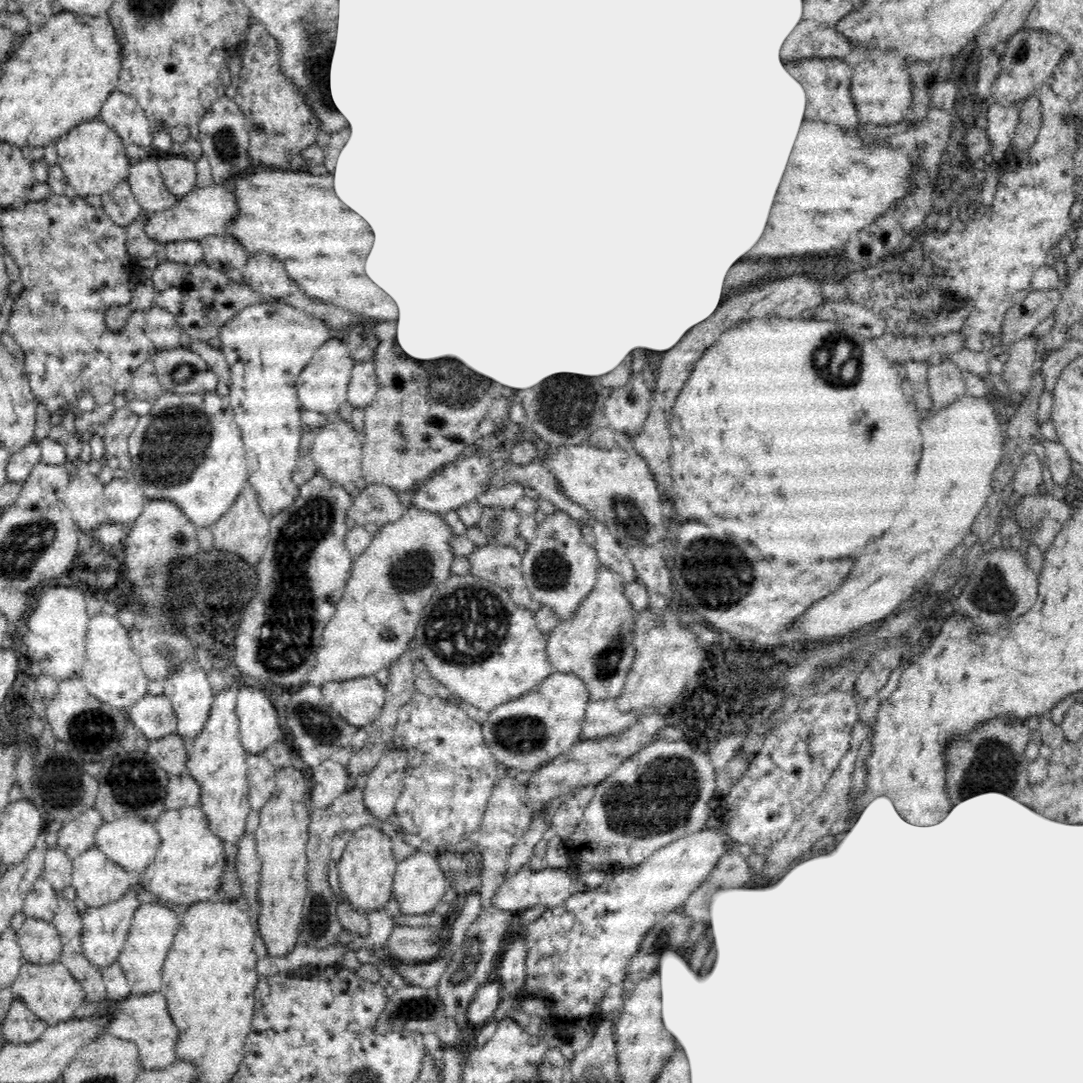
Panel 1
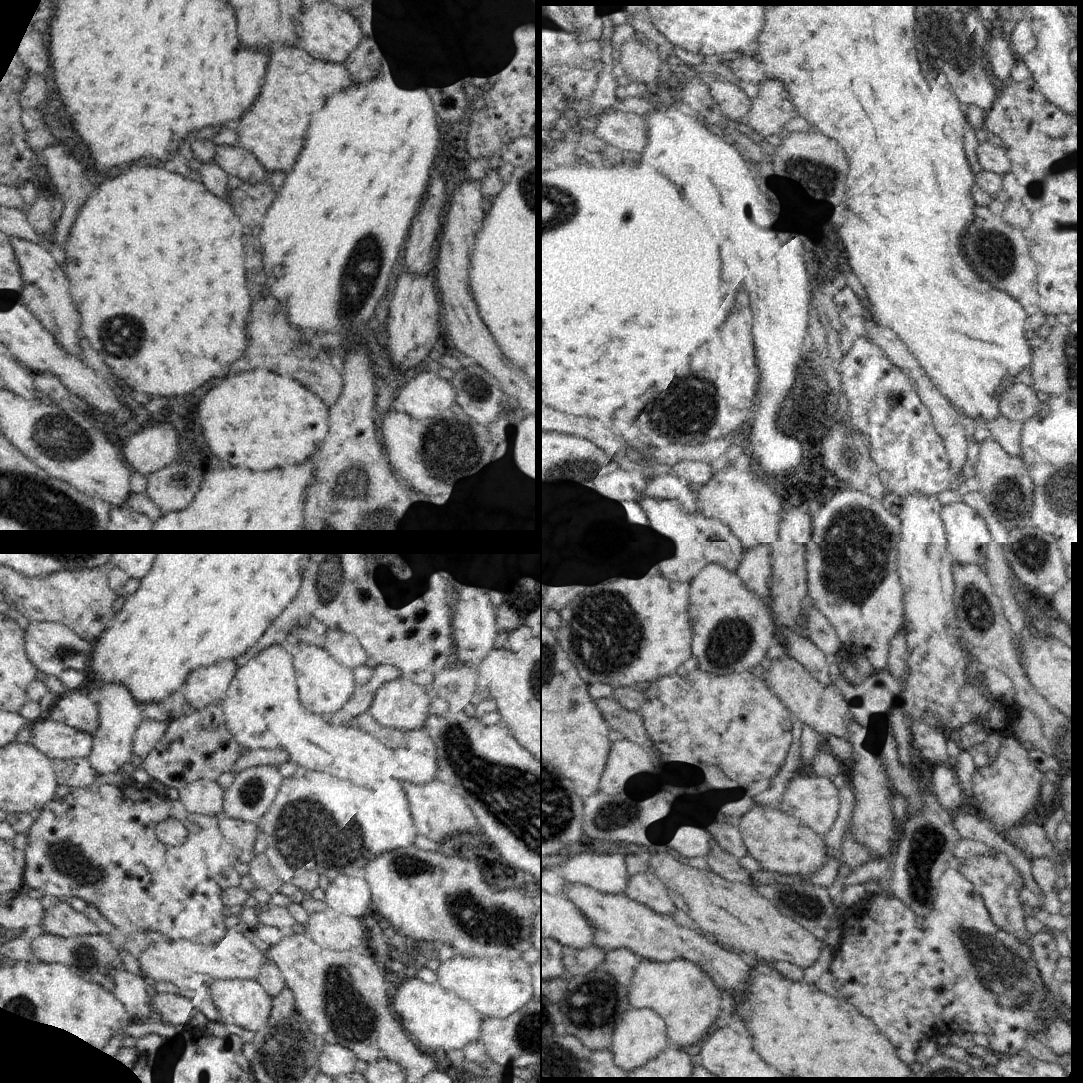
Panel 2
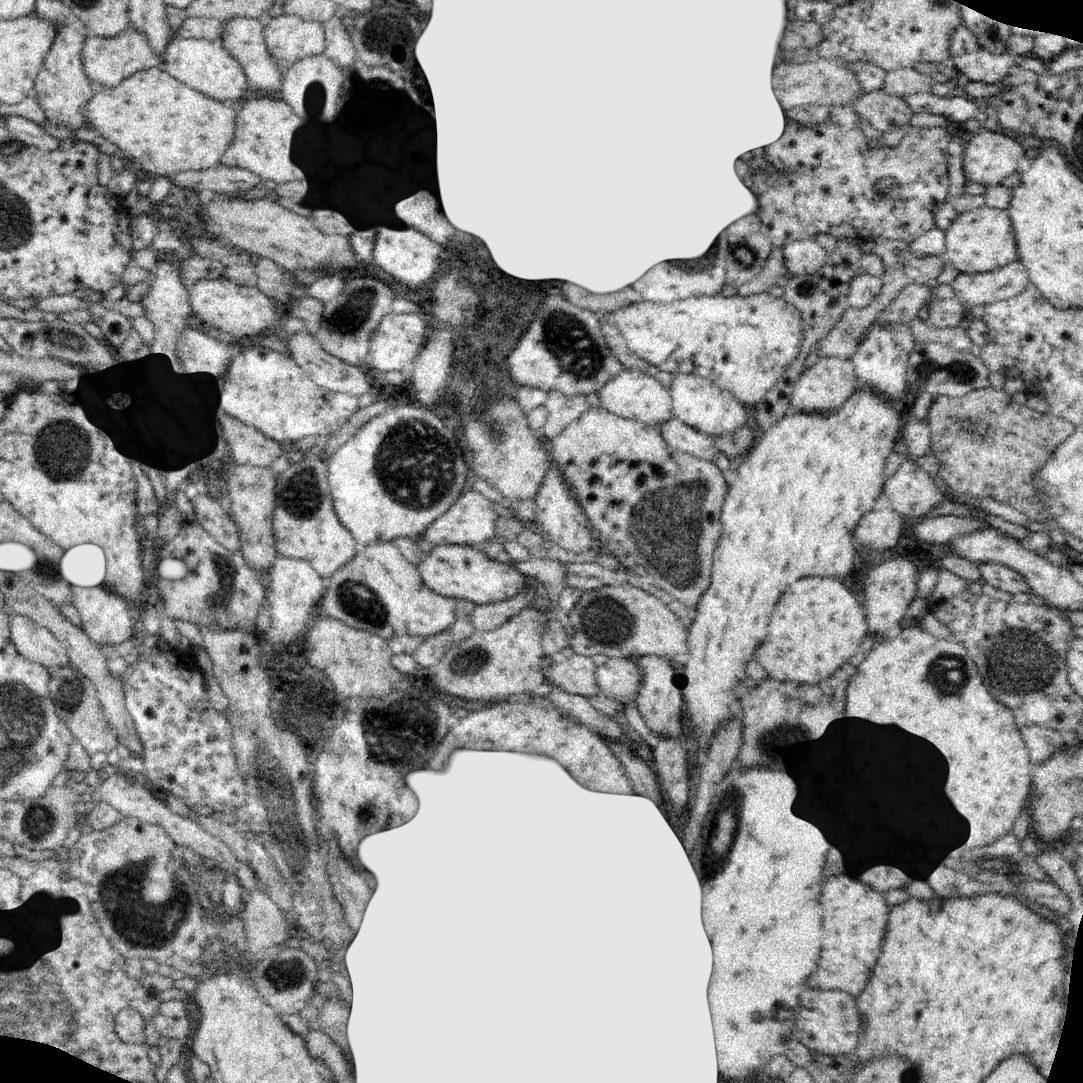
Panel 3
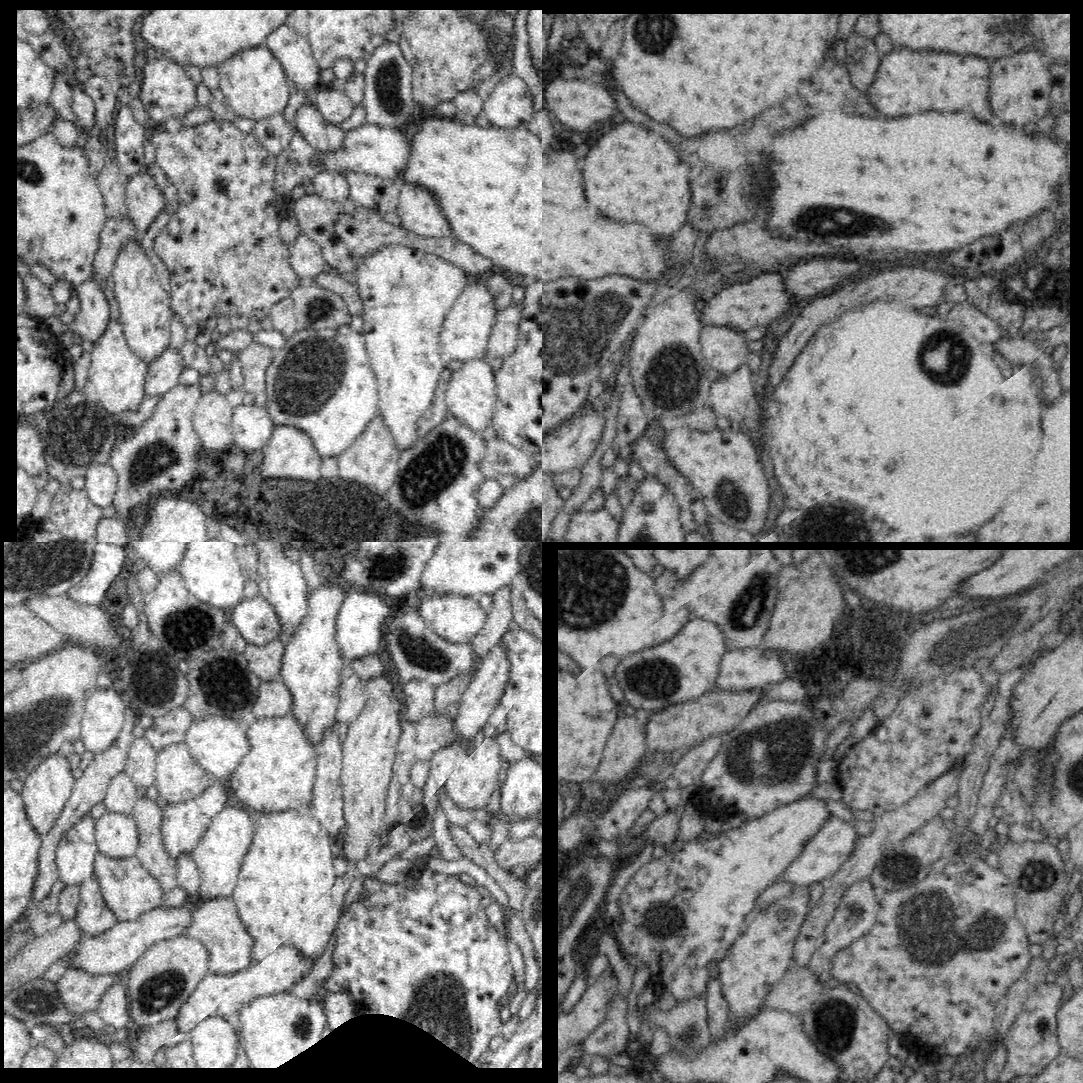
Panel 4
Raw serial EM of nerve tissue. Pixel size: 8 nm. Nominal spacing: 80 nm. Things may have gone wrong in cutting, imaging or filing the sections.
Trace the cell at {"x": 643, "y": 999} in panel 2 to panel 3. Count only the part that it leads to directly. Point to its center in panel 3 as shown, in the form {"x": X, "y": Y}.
{"x": 270, "y": 141}

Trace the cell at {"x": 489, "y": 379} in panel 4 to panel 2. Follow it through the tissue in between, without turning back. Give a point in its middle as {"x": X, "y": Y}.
{"x": 402, "y": 704}

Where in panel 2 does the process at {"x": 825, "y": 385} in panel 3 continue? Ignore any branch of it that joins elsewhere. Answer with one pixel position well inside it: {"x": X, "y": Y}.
{"x": 205, "y": 686}

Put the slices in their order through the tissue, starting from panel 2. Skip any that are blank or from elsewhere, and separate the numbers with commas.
2, 1, 4, 3

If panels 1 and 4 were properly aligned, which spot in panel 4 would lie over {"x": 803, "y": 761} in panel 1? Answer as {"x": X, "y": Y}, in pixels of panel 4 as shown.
{"x": 926, "y": 733}

